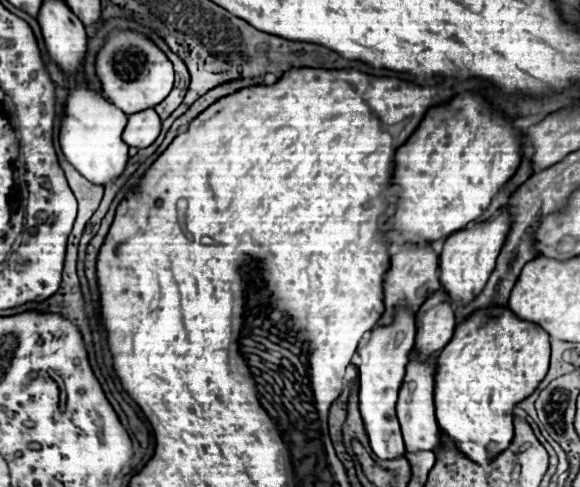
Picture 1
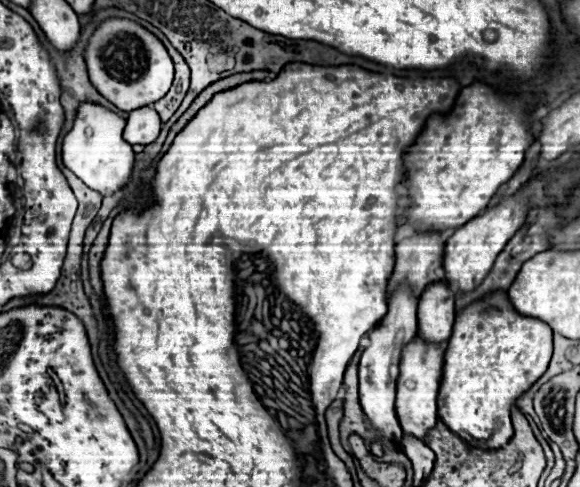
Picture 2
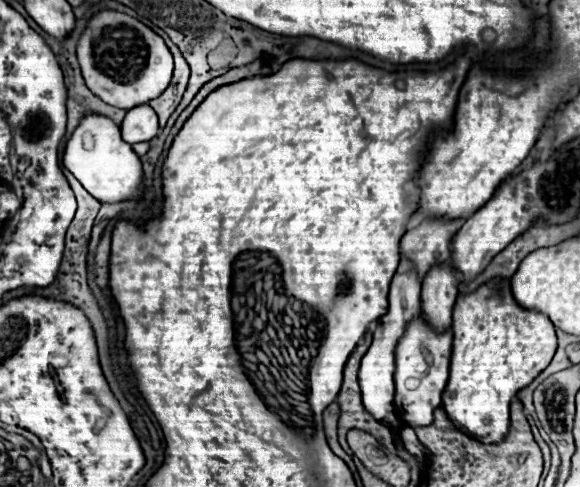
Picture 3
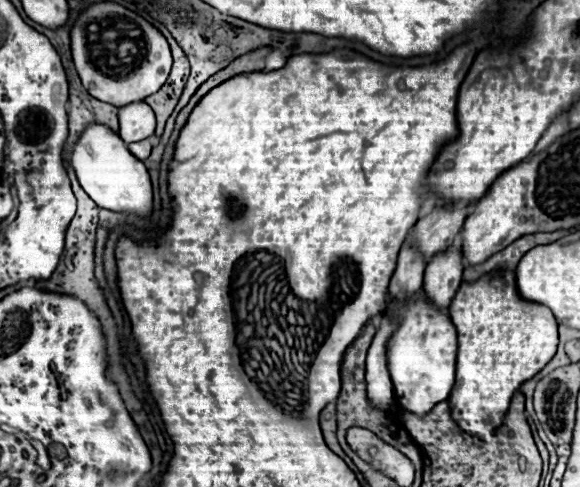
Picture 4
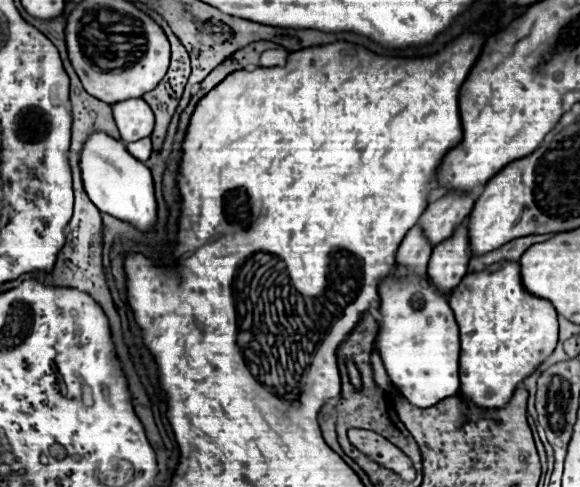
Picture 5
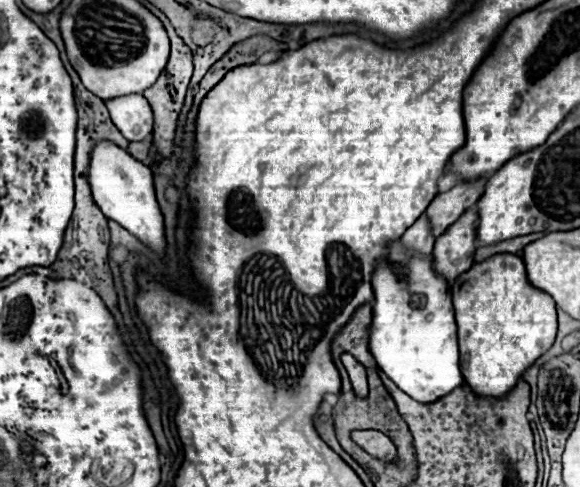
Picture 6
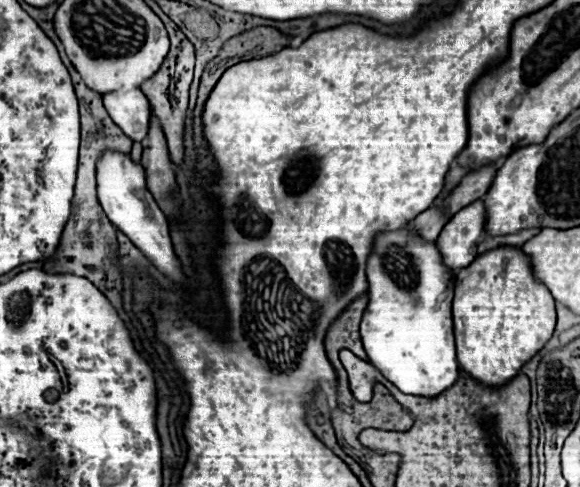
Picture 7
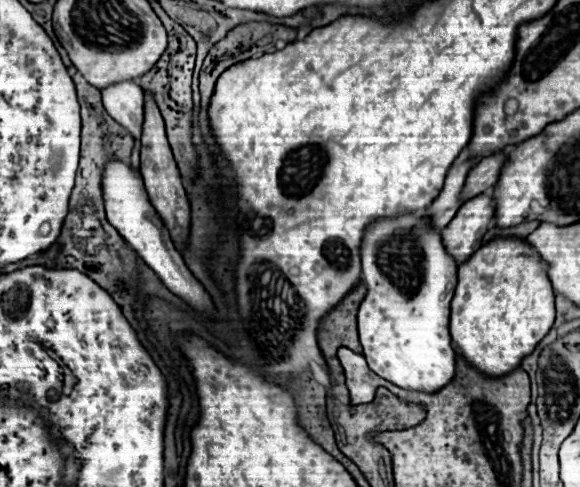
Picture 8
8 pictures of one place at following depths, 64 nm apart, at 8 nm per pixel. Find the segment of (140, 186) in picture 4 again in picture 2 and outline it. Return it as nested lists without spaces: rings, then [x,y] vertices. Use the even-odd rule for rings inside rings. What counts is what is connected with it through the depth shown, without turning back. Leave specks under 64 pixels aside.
[[[78,102],[78,112],[70,132],[62,140],[62,160],[64,164],[92,190],[98,190],[102,196],[120,190],[134,166],[134,152],[128,142],[122,140],[122,130],[126,118],[118,112],[112,112],[104,106],[94,106],[94,102]]]

